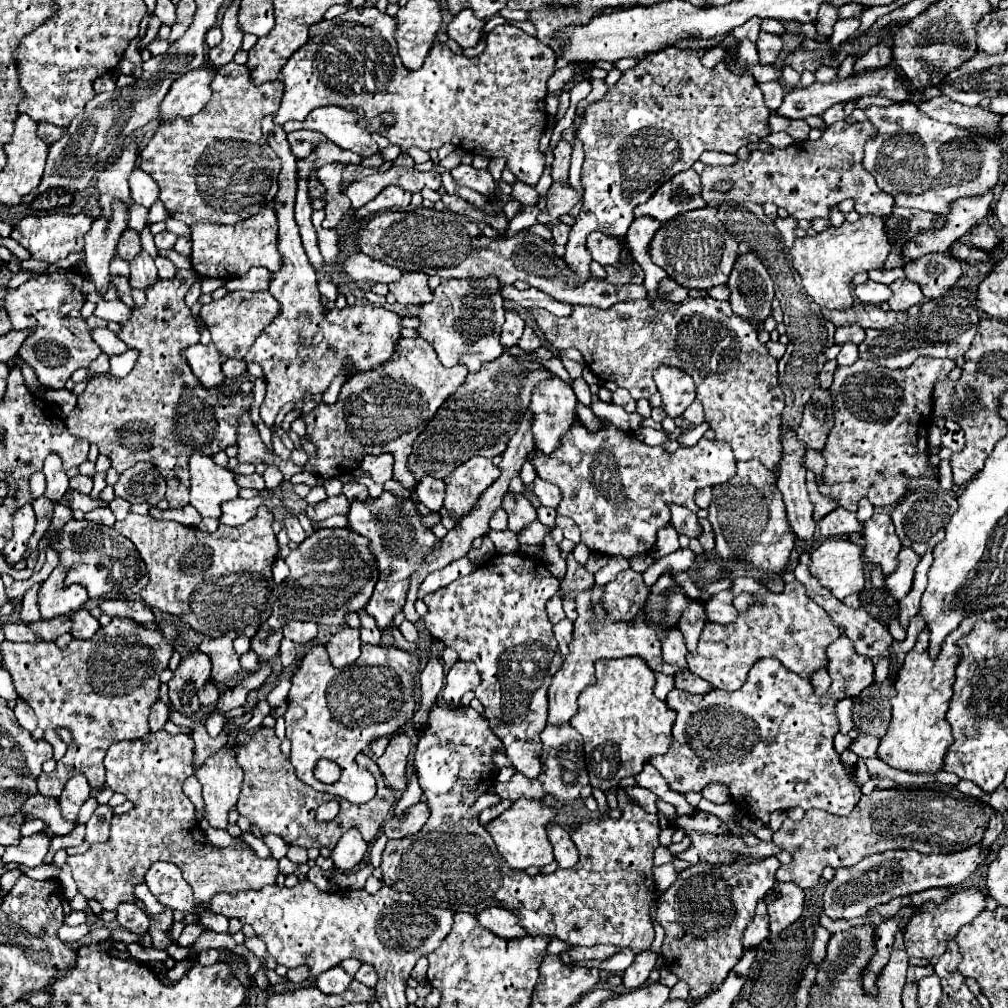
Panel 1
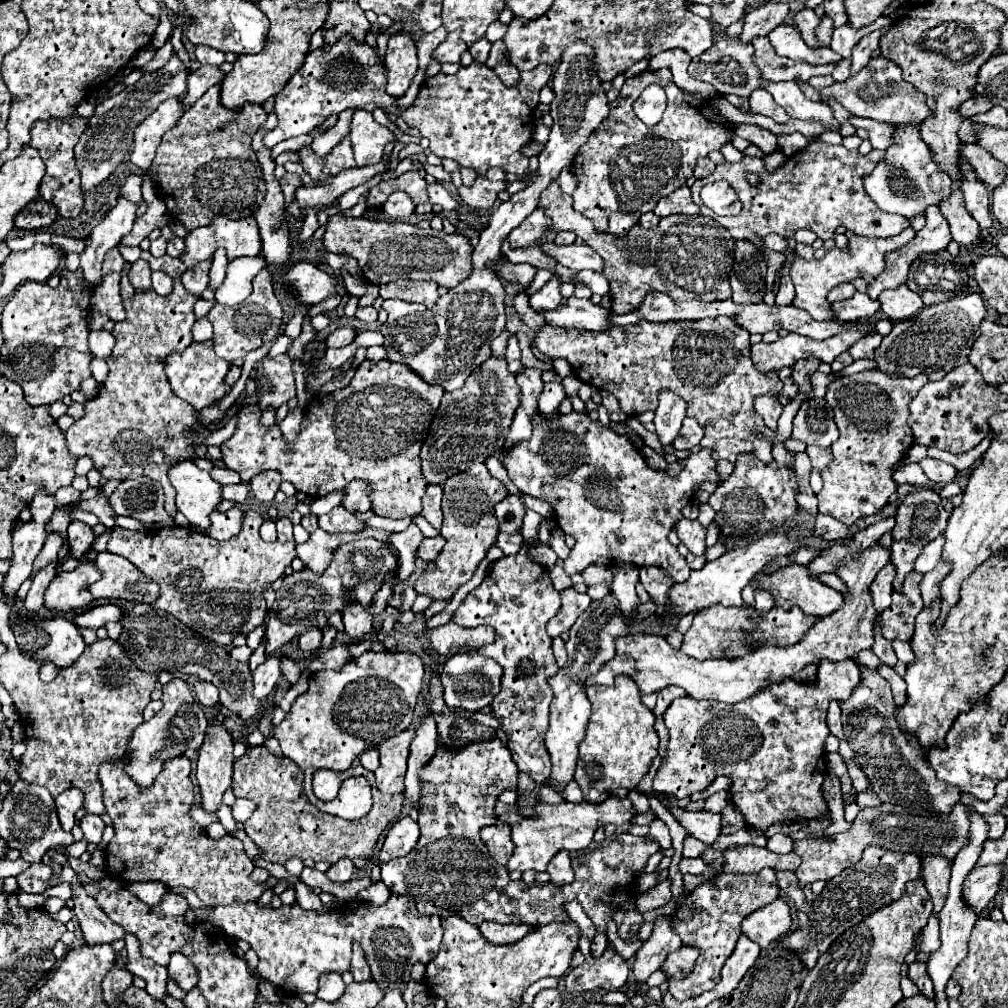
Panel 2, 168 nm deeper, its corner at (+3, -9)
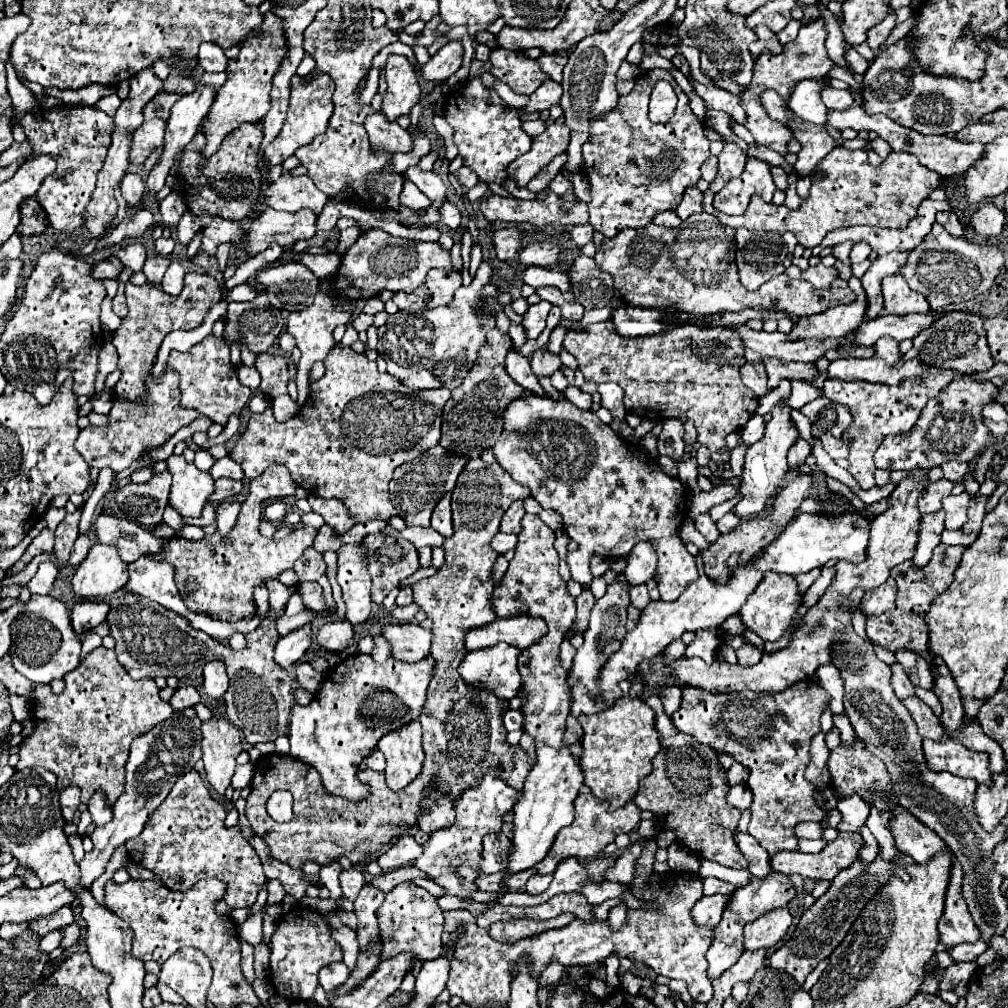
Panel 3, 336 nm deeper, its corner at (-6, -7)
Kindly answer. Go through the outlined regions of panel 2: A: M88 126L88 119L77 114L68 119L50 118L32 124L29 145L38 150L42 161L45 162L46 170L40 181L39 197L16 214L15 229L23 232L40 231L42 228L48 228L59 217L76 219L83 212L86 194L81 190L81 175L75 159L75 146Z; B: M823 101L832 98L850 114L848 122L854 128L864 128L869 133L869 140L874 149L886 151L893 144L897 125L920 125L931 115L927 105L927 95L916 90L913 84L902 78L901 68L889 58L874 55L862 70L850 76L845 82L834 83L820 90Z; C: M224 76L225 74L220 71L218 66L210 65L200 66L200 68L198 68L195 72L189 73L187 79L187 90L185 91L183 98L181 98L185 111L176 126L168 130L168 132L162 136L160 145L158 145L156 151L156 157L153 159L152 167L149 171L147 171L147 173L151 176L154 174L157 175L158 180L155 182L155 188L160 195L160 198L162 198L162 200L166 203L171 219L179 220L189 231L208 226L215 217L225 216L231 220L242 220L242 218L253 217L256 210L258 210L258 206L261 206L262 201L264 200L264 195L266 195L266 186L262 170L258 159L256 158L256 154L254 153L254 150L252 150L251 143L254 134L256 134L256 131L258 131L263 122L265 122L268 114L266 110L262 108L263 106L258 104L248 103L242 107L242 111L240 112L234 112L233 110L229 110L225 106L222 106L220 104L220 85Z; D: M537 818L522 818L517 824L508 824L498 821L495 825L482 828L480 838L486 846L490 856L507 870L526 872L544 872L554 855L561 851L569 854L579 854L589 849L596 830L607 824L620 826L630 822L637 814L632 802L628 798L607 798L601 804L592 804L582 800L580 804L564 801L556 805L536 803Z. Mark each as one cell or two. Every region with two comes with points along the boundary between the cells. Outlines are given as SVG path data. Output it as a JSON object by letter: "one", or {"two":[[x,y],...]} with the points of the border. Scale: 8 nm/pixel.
{"A":{"two":[[38,197],[48,201],[55,208],[59,216]]},"B":{"two":[[851,116],[868,117],[873,120],[896,125]]},"C":{"two":[[219,85],[212,85],[185,109]]},"D":{"two":[[511,826],[510,840],[514,849],[507,859],[507,866]]}}

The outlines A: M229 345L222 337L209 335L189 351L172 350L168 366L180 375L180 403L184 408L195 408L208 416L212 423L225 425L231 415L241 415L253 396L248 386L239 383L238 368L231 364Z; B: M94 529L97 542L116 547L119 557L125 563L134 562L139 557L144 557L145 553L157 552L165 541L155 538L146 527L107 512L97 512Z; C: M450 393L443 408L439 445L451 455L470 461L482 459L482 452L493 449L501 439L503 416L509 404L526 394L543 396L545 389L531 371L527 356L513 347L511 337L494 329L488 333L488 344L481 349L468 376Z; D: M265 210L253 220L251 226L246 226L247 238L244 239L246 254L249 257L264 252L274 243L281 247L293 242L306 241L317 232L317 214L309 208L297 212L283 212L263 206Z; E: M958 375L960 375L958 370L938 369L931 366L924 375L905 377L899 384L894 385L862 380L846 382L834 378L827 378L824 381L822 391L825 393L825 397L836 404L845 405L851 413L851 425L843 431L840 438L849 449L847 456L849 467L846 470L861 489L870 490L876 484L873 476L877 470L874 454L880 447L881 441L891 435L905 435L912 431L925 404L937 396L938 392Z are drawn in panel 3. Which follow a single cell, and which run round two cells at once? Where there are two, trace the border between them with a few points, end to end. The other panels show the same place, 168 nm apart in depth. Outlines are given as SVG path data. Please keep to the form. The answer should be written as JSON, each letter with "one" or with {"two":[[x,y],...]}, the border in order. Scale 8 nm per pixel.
{"A":"one","B":"one","C":{"two":[[513,347],[505,356],[504,370],[527,393]]},"D":"one","E":"one"}

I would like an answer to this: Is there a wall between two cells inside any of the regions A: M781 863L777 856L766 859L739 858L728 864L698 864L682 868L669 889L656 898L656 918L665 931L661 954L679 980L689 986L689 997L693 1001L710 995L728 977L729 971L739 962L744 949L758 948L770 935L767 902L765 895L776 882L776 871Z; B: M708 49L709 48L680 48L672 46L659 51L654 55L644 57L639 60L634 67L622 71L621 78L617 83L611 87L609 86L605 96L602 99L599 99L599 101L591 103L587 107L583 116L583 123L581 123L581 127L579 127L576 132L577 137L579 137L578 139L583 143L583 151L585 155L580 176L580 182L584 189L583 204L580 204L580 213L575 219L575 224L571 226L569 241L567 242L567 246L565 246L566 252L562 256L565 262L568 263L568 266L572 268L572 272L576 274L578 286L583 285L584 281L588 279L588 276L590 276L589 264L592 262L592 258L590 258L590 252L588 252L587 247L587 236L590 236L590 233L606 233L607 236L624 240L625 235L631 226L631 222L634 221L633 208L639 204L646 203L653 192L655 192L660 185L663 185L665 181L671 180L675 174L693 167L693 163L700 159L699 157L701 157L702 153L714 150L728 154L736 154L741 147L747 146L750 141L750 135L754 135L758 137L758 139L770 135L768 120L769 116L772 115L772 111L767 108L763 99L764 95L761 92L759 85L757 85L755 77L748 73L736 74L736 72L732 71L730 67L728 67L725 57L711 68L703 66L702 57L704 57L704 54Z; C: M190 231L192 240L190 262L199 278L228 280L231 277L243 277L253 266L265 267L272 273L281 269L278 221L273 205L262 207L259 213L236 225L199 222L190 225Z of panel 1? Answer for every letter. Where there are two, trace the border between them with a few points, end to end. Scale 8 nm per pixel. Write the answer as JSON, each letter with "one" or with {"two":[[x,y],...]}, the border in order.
{"A":{"two":[[763,899],[755,905],[754,916],[744,929],[741,937],[744,948]]},"B":"one","C":"one"}

